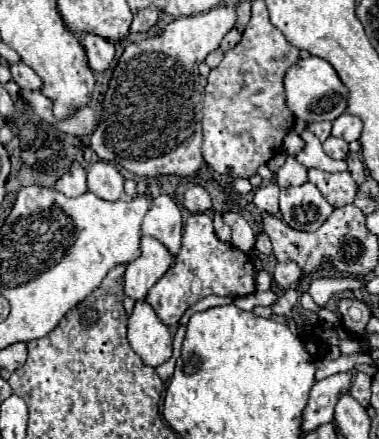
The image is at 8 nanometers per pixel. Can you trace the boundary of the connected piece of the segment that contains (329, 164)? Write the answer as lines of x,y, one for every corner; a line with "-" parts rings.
308,129
304,133
300,133
302,139
306,141
306,147
296,155
296,159
304,165
304,167
314,167
314,169
322,169
322,171
346,171
348,165
346,161
336,161
332,157
328,157
322,149
322,143
318,141
318,137
314,133
310,133

